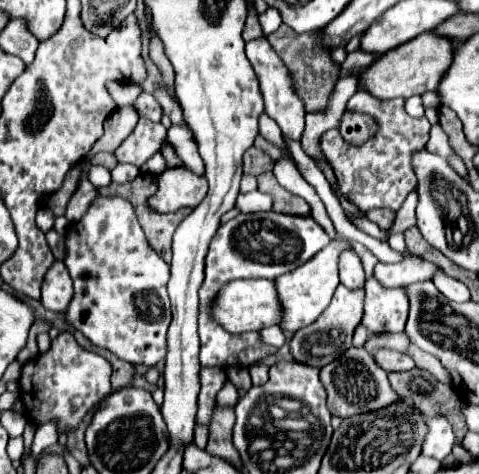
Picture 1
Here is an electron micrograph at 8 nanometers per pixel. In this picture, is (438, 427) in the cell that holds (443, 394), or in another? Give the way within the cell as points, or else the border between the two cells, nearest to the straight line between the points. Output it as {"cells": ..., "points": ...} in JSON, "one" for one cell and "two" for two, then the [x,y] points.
{"cells":"two","points":[[426,418],[443,413],[445,418],[451,423],[456,435],[456,443]]}

